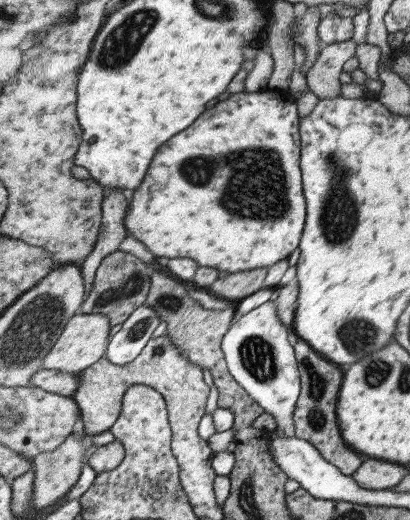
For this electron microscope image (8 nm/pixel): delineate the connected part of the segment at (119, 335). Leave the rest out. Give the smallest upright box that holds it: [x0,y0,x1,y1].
[106,306,160,365]

